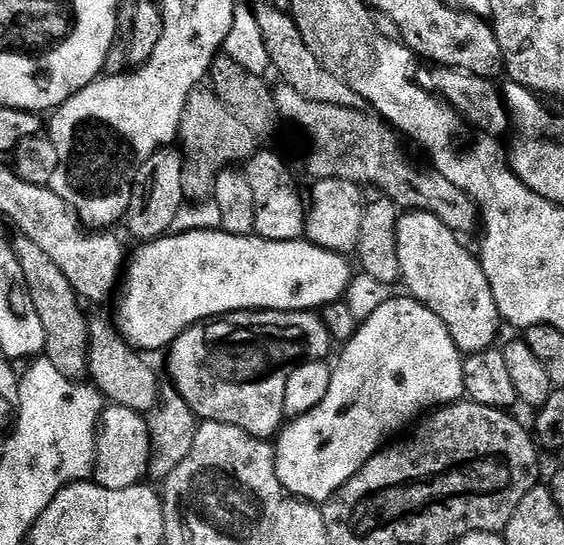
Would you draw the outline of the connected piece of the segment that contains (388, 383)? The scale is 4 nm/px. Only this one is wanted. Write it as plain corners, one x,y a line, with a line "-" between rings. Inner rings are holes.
411,296
403,297
389,297
351,331
352,339
345,344
336,366
334,362
331,367
332,379
322,400
283,427
280,443
274,446
274,478
285,495
316,504
331,499
393,437
391,434
399,426
407,427
415,414
423,415
429,408
446,406
465,397
462,355
452,337
427,307

